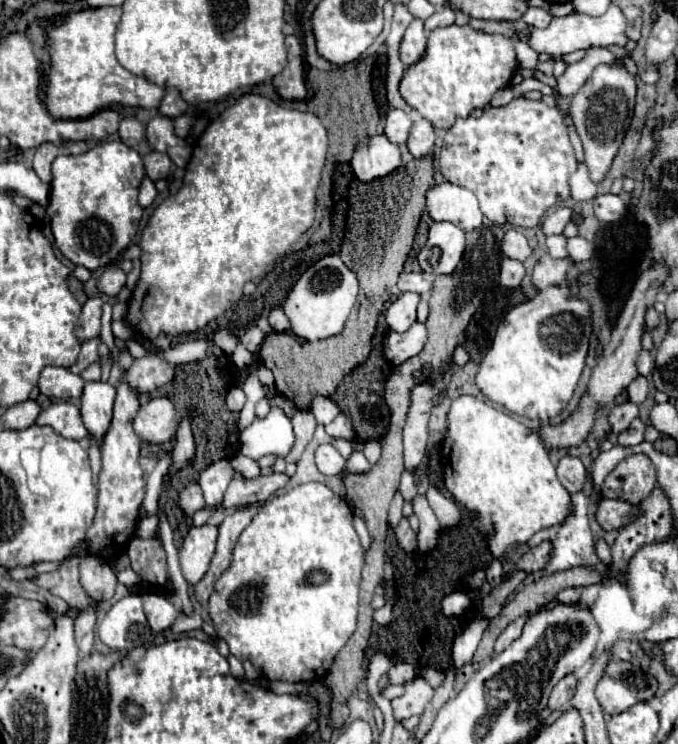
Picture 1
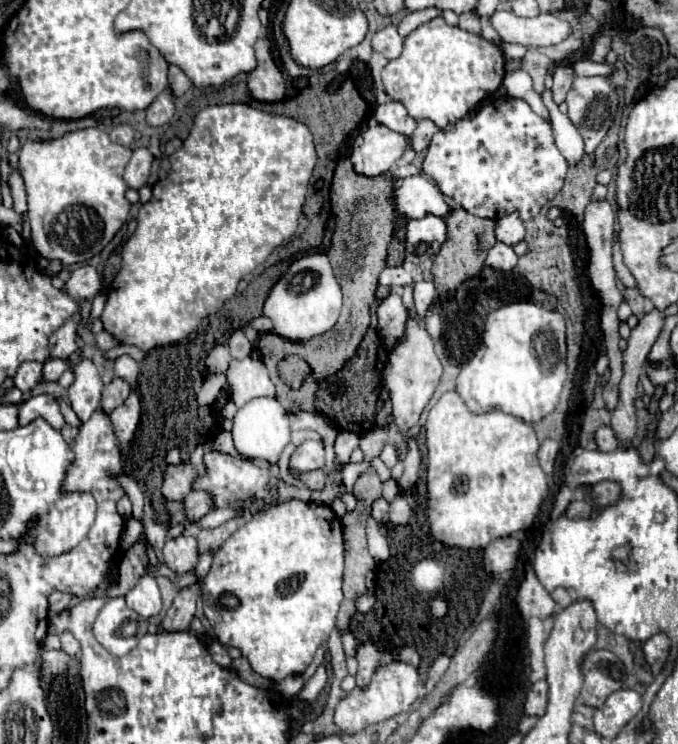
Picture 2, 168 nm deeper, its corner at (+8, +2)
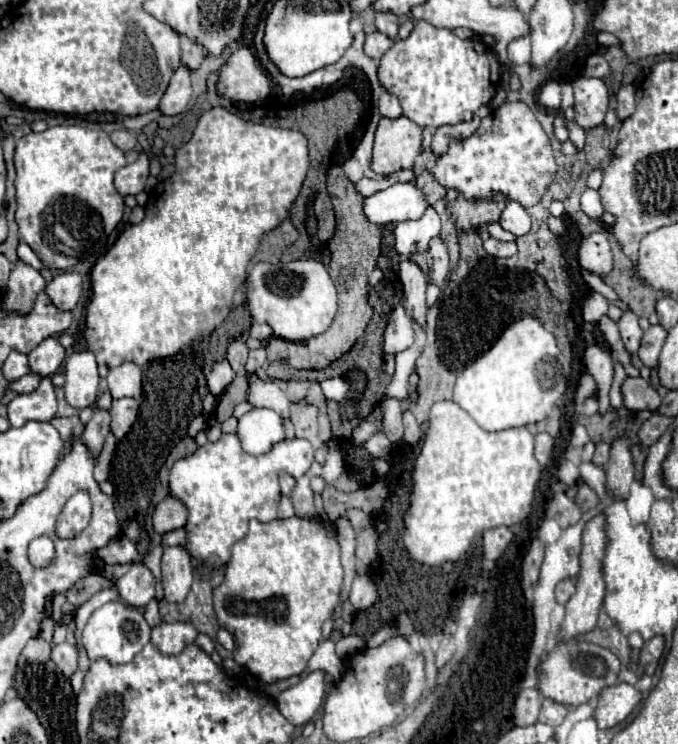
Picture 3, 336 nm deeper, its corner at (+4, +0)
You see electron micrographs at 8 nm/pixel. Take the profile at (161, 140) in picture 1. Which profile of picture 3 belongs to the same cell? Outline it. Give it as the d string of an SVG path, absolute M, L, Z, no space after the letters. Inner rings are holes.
M180 66L172 80L170 80L170 86L168 90L164 92L164 98L160 102L160 110L168 116L174 116L174 114L180 114L186 110L188 106L188 100L190 100L190 94L192 94L192 86L190 86L190 68L186 66Z

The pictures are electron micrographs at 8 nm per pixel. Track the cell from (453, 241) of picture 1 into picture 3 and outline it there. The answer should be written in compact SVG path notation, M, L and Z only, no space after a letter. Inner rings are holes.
M428 206L422 218L398 222L394 226L394 238L396 238L394 248L400 256L412 256L416 252L426 252L436 232L440 232L440 218L436 210Z

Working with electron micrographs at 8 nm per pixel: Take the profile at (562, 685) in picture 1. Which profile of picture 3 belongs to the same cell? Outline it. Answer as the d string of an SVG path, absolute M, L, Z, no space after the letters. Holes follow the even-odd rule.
M536 688L520 690L514 700L514 708L512 708L514 724L516 726L536 724L538 712L540 712L540 692Z

